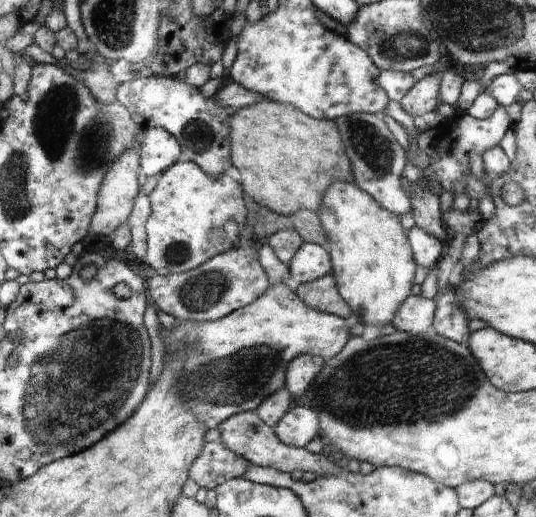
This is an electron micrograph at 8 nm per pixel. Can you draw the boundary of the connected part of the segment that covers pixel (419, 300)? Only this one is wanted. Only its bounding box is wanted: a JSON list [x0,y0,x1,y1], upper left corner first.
[392,296,435,334]

